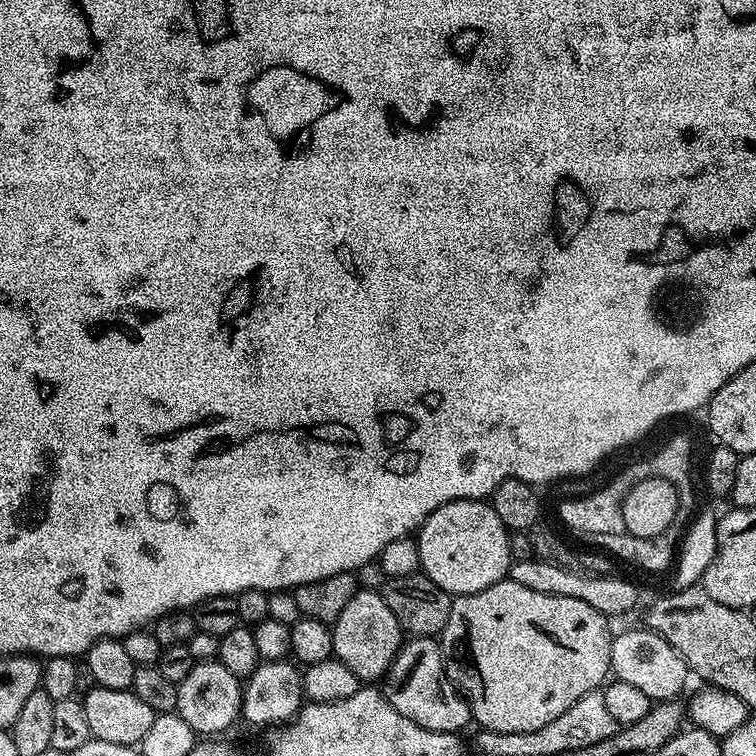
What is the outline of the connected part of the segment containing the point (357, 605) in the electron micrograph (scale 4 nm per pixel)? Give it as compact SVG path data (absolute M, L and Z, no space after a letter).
M358 590L354 594L354 598L350 598L346 610L342 610L342 614L338 614L336 623L331 625L332 630L332 651L335 659L341 660L343 664L348 666L352 673L360 679L361 682L376 682L376 679L387 677L389 668L396 661L396 655L402 647L402 629L398 618L394 618L394 614L390 614L390 606L386 606L383 595L380 592L365 592Z

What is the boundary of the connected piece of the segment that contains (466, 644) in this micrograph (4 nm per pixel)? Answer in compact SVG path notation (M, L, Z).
M505 578L494 582L494 586L486 586L486 590L478 590L474 594L466 594L465 596L457 596L453 599L452 609L450 610L450 618L446 618L446 626L444 631L438 637L440 652L444 655L444 669L446 674L452 679L452 683L460 689L461 696L468 702L468 709L472 711L472 720L480 723L479 727L485 732L505 732L506 734L514 734L515 732L529 732L530 730L538 730L542 726L546 726L546 722L554 722L554 718L558 718L558 714L566 714L566 710L570 706L574 706L574 702L578 702L578 698L582 698L587 692L595 692L609 679L610 669L612 666L612 638L613 633L608 632L609 617L603 616L598 610L594 610L594 606L586 606L586 602L582 602L578 598L566 598L565 596L555 596L554 594L538 594L538 590L529 590L526 586L522 586L519 582L514 582L511 578Z

